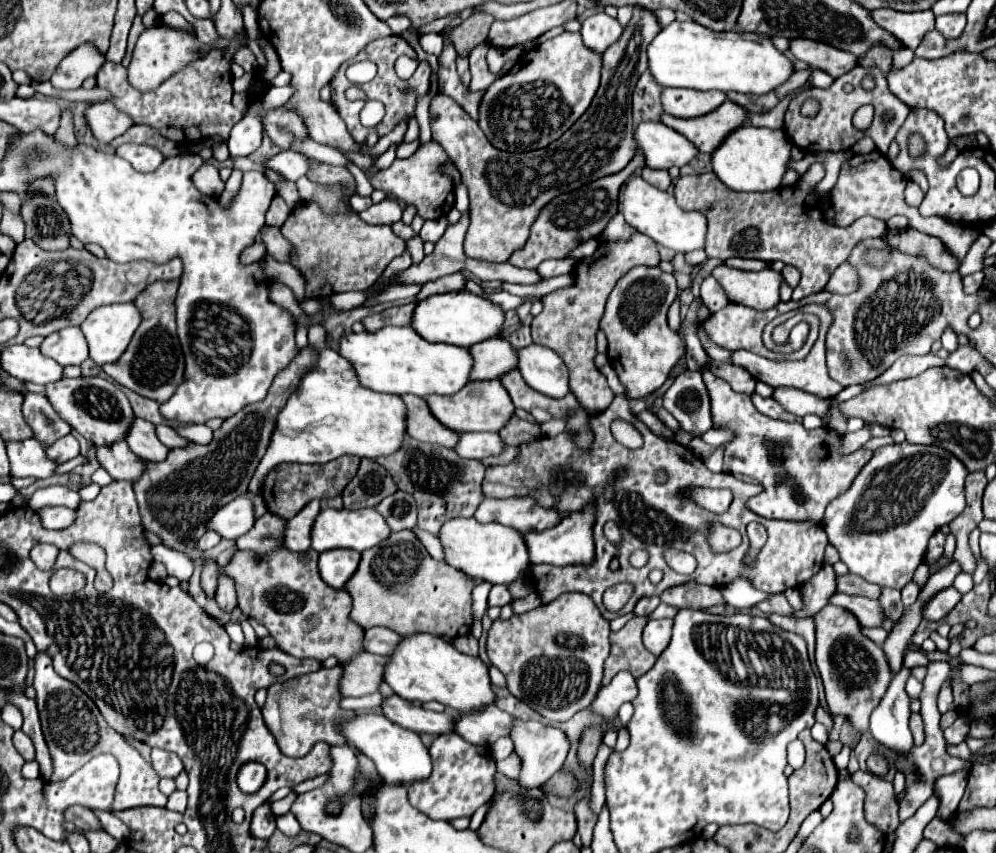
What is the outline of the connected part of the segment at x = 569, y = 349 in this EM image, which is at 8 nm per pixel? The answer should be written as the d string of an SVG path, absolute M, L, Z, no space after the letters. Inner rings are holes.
M635 233L629 241L613 241L601 243L599 249L577 263L575 269L575 285L557 289L543 299L543 311L531 323L533 343L553 349L569 367L569 385L571 393L579 399L579 403L589 409L593 415L607 409L613 401L615 393L609 389L605 375L595 367L593 359L597 355L595 333L599 321L605 311L605 303L609 293L613 291L619 277L623 277L635 265L657 265L659 253L655 241L643 233Z

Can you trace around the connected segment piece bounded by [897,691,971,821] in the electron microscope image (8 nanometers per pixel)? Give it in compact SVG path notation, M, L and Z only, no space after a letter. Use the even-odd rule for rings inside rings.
M923 691L919 701L921 701L921 717L925 723L925 743L921 747L915 747L911 751L911 757L897 757L897 769L903 769L903 773L907 773L907 795L905 795L903 803L899 805L899 819L901 821L913 817L915 811L933 795L933 779L937 775L971 769L971 761L951 757L945 753L945 737L943 737L943 729L939 725L941 713L937 709L937 695L931 691Z

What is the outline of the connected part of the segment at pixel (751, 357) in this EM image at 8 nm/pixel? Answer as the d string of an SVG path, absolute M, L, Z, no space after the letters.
M805 305L801 311L803 313L813 313L821 321L819 339L815 341L813 349L809 351L809 355L805 359L799 359L799 361L773 361L773 359L767 359L767 357L757 355L757 353L751 353L747 349L737 349L737 351L731 351L731 363L747 369L757 381L763 381L763 383L767 383L771 387L783 387L783 385L785 387L797 387L797 389L803 389L803 391L813 393L817 397L829 399L829 397L837 395L843 389L837 381L833 381L829 377L827 367L825 367L825 333L827 333L827 325L831 325L831 313L827 313L827 307L825 305Z

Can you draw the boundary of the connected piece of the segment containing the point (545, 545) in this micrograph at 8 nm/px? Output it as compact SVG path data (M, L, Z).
M589 503L581 511L573 511L567 515L555 529L547 529L543 533L527 533L527 547L531 549L531 563L549 563L555 567L565 565L583 565L589 567L595 563L595 541L593 541L593 527L595 527L595 505Z

